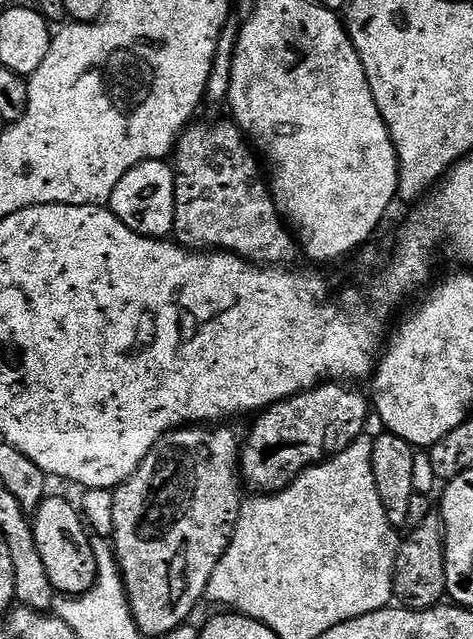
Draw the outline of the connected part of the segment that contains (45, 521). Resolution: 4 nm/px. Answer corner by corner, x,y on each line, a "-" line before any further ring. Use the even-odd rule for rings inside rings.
47,496
33,511
32,521
36,549
40,552
40,560
44,560
44,572
48,572
52,588
62,596
86,596
82,594
88,593
98,578
98,558
94,555
91,535
79,507
66,498

